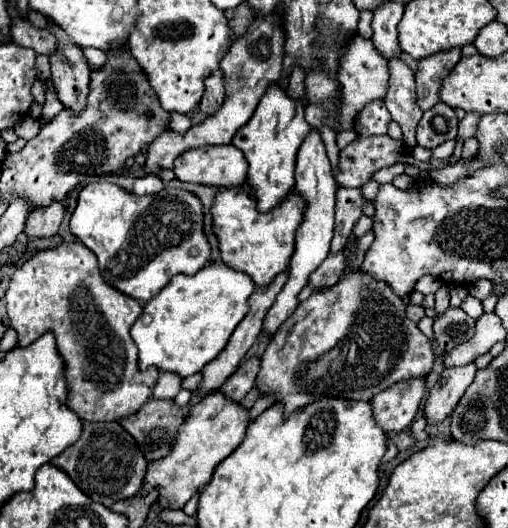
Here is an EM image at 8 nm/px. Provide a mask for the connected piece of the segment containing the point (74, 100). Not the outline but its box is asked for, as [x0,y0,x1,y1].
[48,22,90,112]

